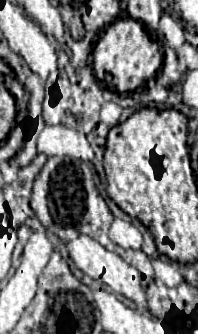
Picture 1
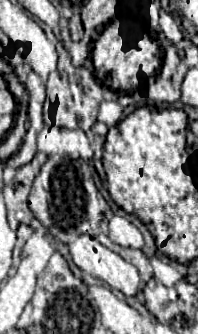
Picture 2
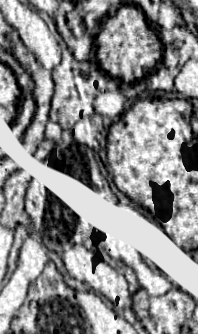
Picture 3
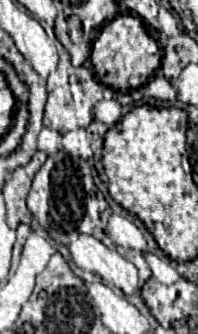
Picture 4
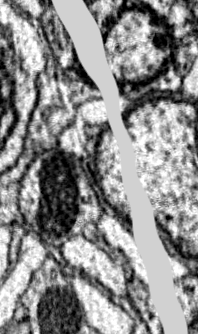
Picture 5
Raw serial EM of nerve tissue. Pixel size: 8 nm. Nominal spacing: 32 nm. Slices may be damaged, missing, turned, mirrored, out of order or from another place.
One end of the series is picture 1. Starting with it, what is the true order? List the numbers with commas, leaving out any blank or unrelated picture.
1, 2, 4, 3, 5

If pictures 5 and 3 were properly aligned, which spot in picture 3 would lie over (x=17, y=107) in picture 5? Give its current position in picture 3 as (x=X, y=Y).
(x=38, y=95)

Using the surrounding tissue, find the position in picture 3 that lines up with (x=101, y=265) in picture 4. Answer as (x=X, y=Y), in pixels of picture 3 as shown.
(x=93, y=278)

